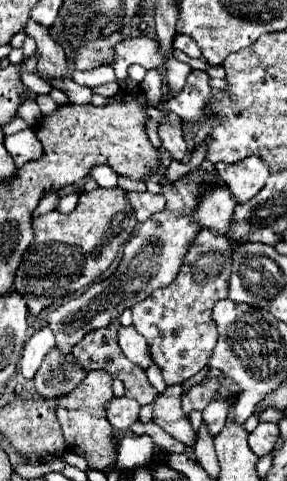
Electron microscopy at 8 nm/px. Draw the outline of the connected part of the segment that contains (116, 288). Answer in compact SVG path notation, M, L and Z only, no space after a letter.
M194 168L186 176L182 176L176 182L166 182L166 176L160 176L160 188L162 196L166 198L166 208L162 212L156 212L150 216L144 224L138 226L136 234L126 242L124 246L124 258L116 272L102 282L92 284L82 296L62 304L60 308L52 310L48 316L48 326L56 334L56 348L64 354L70 352L70 348L82 340L84 334L88 334L94 328L104 328L124 312L124 308L134 306L138 300L144 300L154 292L156 288L162 288L174 280L178 270L184 264L184 256L192 244L192 240L198 236L202 226L194 220L194 212L206 192L210 192L216 186L224 186L224 182L214 178L208 170Z

